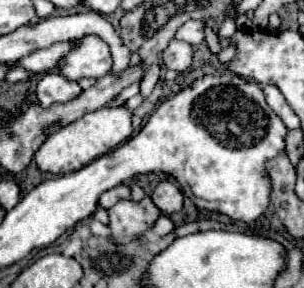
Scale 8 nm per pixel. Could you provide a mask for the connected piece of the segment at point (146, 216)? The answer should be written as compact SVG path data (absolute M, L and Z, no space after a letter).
M145 197L139 203L121 201L121 205L113 205L113 209L109 209L111 237L139 237L159 215L161 211L153 205L151 197Z

